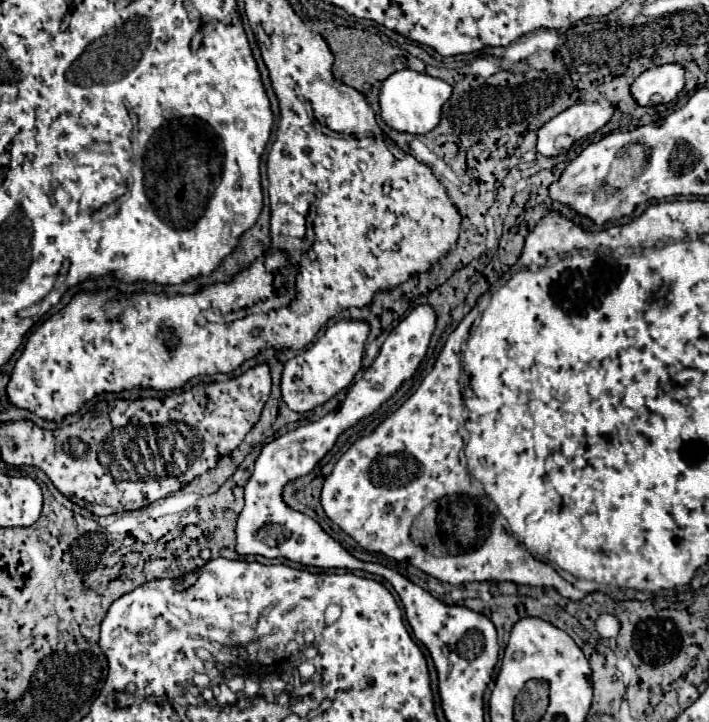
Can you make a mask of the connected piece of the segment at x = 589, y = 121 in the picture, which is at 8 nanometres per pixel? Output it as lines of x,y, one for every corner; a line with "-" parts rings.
583,102
569,106
543,124
543,128
539,128
537,152
547,158
567,152
577,140
603,128
609,122
613,110
615,108
609,102

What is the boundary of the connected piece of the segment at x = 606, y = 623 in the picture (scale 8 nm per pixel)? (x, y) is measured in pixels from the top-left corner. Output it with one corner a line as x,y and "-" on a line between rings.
601,614
597,620
597,632
601,638
613,638
619,632
619,620
611,614

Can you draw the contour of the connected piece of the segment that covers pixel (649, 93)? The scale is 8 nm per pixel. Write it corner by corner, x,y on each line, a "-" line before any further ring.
663,64
645,70
633,84
631,94
639,106
671,102
685,86
685,70
679,64

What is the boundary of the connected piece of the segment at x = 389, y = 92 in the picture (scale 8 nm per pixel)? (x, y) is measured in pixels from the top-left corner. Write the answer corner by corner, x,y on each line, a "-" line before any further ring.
399,70
391,74
387,80
383,80
379,90
379,106
381,106
381,118
385,124
397,132
407,134
425,134
433,130
441,116
441,106
451,96
451,86
439,78
419,74
413,70

